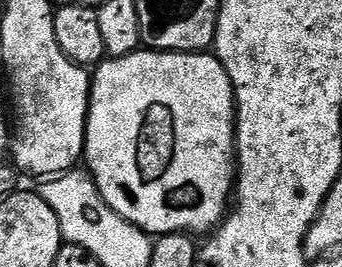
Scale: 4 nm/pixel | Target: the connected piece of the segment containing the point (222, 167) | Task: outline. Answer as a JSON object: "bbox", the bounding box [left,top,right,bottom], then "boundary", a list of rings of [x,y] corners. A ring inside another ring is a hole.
{"bbox":[83,51,237,235],"boundary":[[[138,51],[126,57],[106,59],[96,66],[92,74],[89,117],[86,119],[86,139],[83,156],[87,172],[97,184],[107,204],[130,225],[137,225],[150,235],[163,233],[208,234],[221,224],[235,193],[237,172],[237,97],[223,63],[209,51],[200,53],[167,53],[164,51]]]}

